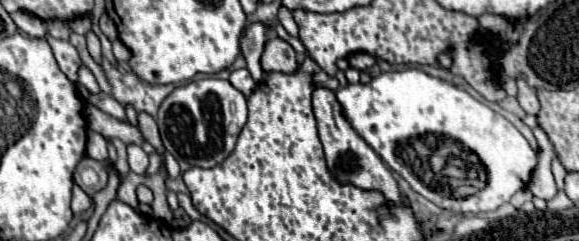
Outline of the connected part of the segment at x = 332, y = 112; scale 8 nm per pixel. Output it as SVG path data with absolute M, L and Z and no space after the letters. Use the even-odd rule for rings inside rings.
M315 87L313 89L313 113L317 117L319 139L323 143L325 159L327 159L331 173L341 183L353 183L361 189L379 189L387 201L405 203L391 171L385 167L381 157L357 135L357 131L349 125L349 121L345 121L345 115L341 113L341 105L337 105L337 97L333 97L333 93L335 91L327 89L327 87Z

